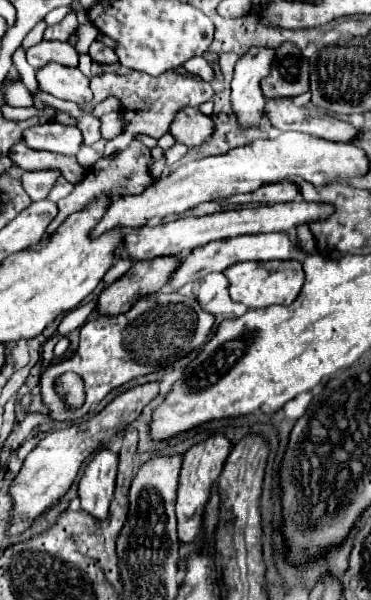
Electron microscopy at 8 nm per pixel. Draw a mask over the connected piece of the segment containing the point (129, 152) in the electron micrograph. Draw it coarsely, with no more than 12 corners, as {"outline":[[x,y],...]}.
{"outline":[[137,139],[103,157],[57,203],[53,233],[101,195],[133,195],[151,183],[149,147]]}

